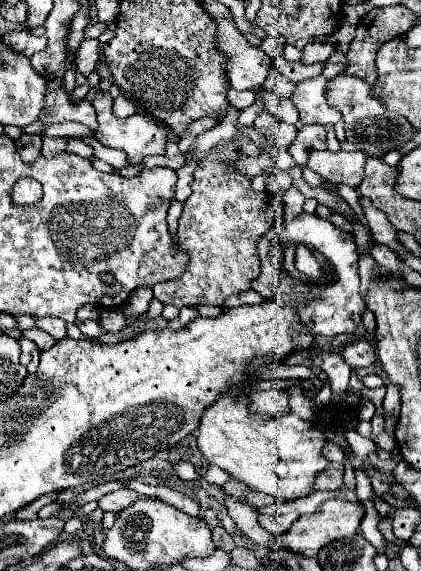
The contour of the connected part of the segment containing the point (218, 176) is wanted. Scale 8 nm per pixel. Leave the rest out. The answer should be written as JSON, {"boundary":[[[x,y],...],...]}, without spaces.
{"boundary":[[[212,150],[200,160],[194,170],[192,194],[184,202],[182,216],[178,218],[178,242],[190,256],[188,270],[174,280],[156,284],[154,298],[164,304],[182,306],[222,306],[228,296],[250,290],[252,280],[260,276],[260,262],[256,242],[272,228],[274,220],[268,214],[270,194],[254,192],[250,180],[230,172],[226,166],[236,158],[234,150]]]}

